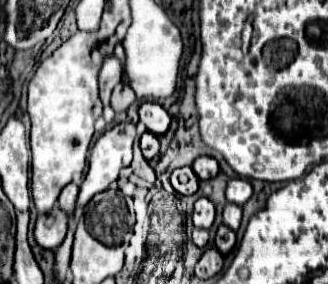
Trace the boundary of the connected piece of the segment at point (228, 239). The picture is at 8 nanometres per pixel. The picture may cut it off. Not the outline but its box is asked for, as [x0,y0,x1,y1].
[216,226,236,254]

